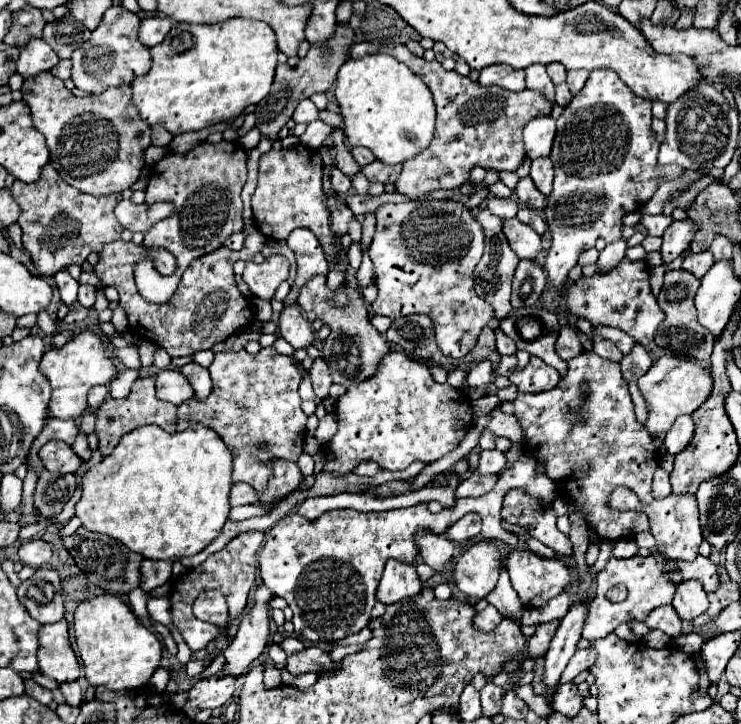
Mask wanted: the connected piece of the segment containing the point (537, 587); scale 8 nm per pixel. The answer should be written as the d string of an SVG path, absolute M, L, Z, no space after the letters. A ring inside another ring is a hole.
M530 550L506 556L510 582L526 608L540 608L558 596L570 582L570 572L562 560L542 558Z

